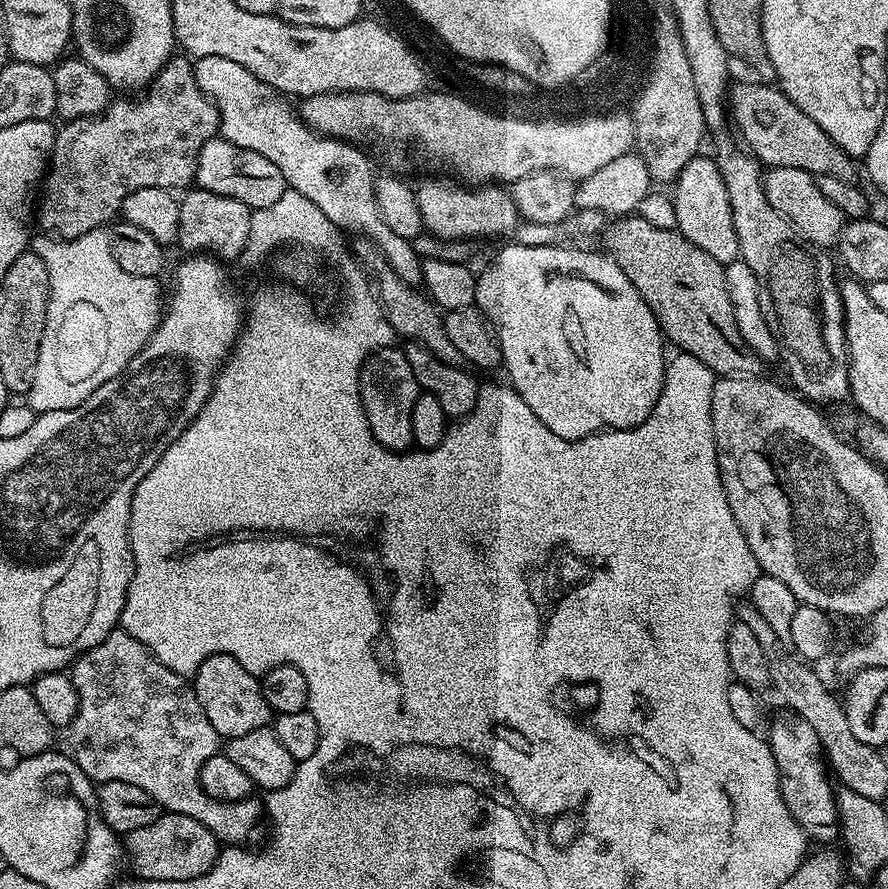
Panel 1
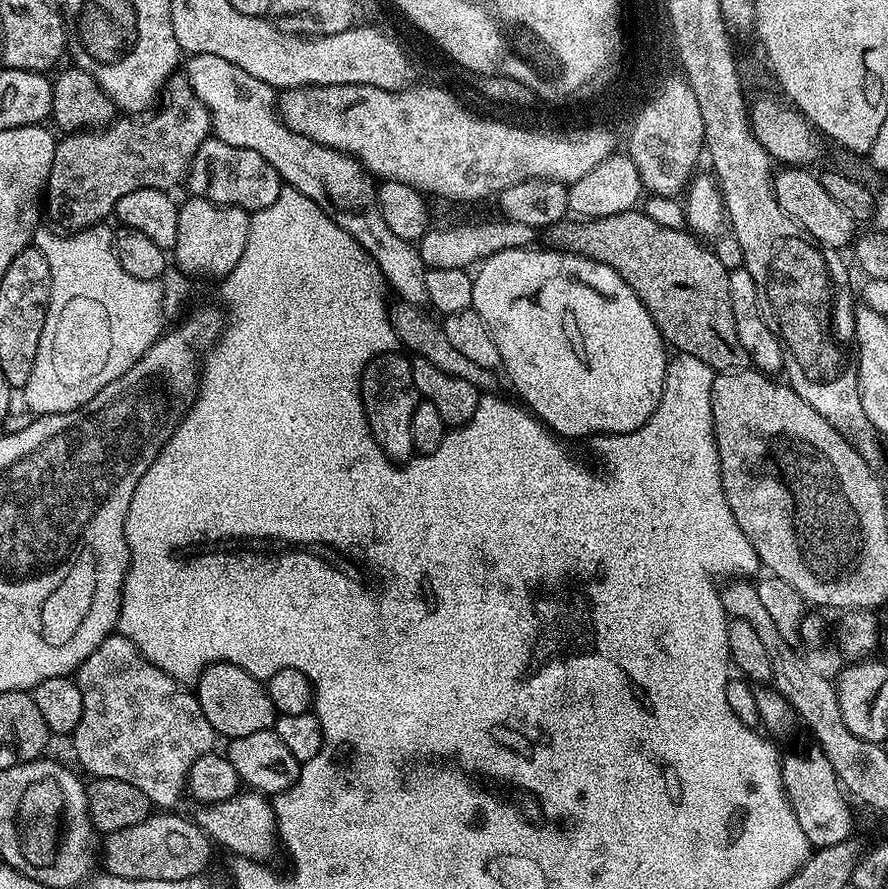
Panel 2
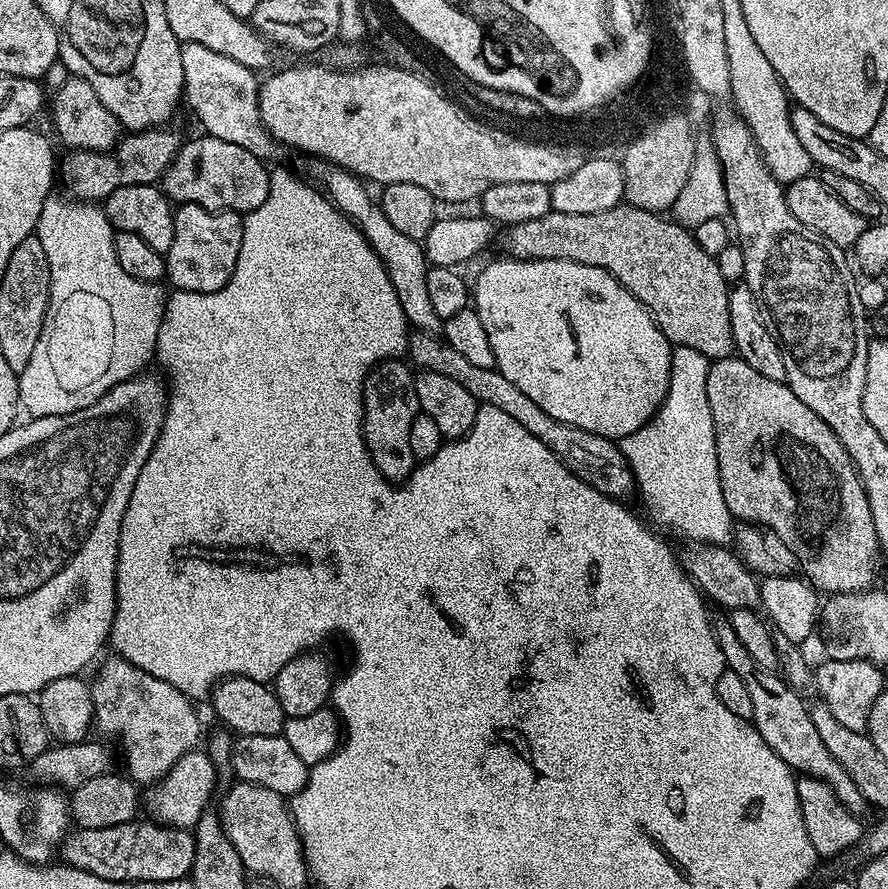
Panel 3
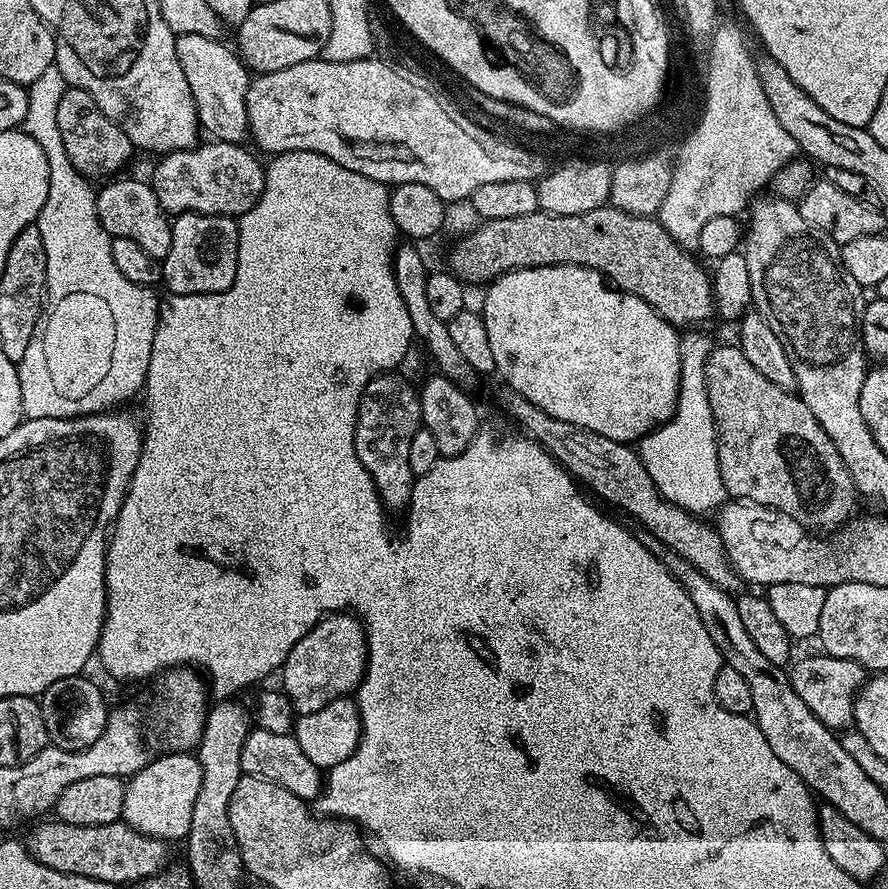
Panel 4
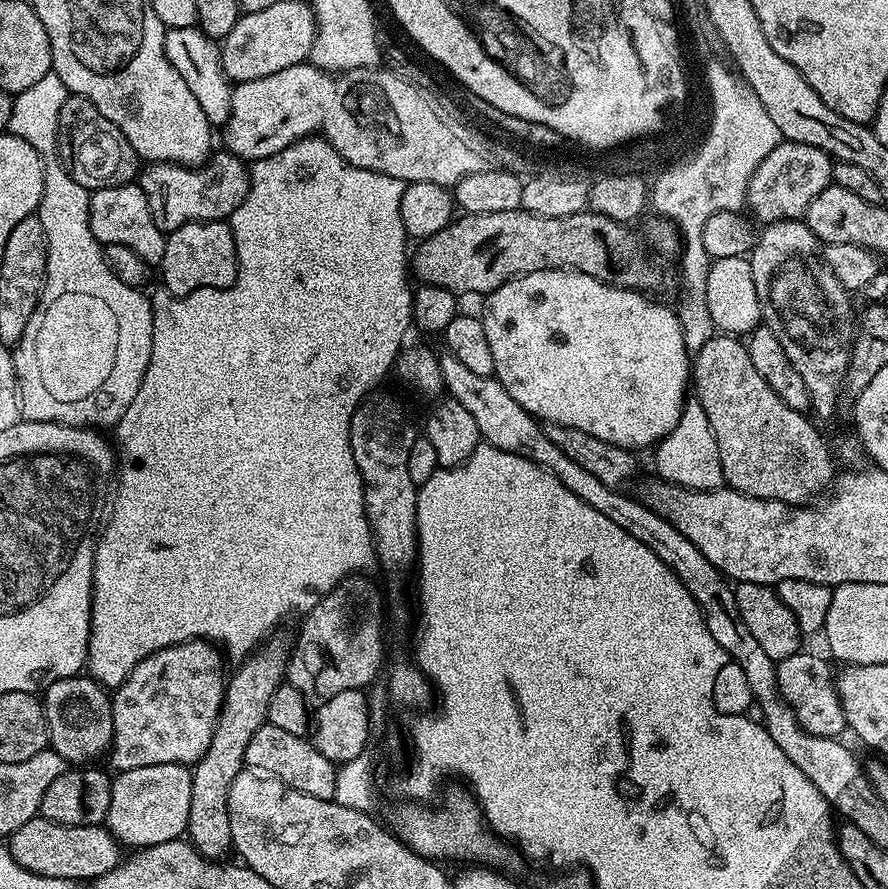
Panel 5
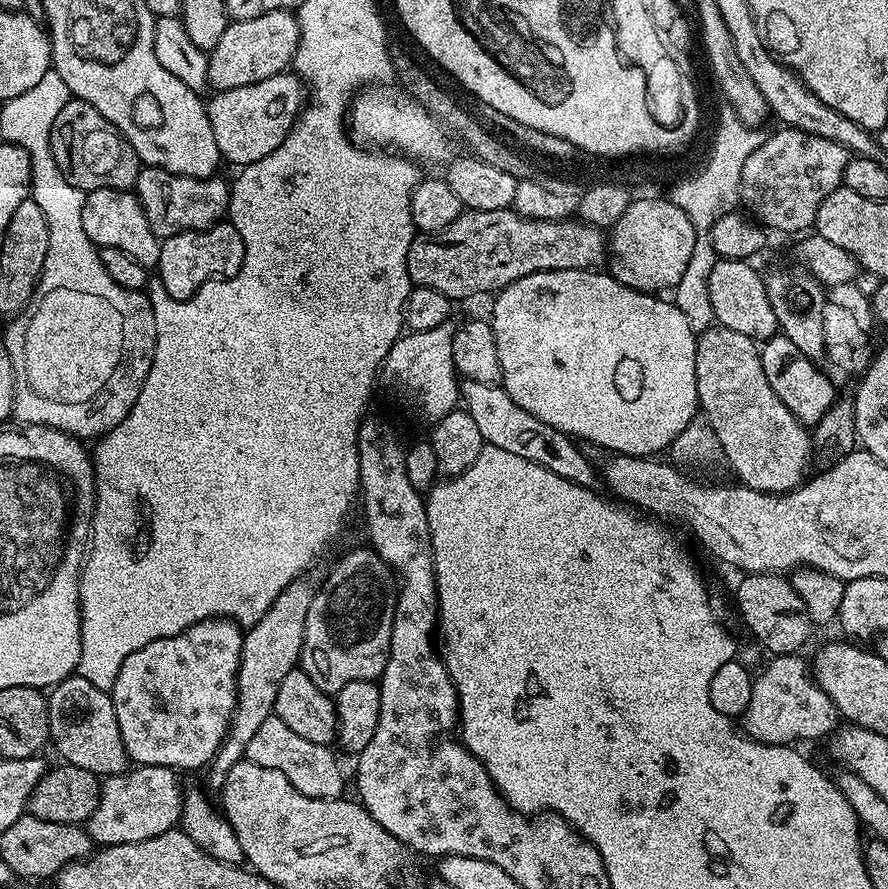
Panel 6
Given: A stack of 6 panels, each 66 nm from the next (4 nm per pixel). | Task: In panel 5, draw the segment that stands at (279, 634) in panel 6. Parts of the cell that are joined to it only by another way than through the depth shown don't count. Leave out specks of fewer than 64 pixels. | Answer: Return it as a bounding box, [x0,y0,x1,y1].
[187,638,290,861]

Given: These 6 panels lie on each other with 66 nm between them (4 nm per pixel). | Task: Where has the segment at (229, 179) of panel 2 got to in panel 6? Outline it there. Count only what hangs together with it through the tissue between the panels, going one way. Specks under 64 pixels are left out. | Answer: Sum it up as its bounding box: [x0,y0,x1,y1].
[134,166,230,238]

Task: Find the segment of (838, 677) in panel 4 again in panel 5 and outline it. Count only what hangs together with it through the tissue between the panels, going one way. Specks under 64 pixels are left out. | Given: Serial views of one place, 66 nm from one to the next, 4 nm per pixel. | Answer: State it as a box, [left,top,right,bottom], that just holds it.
[776,650,848,738]

